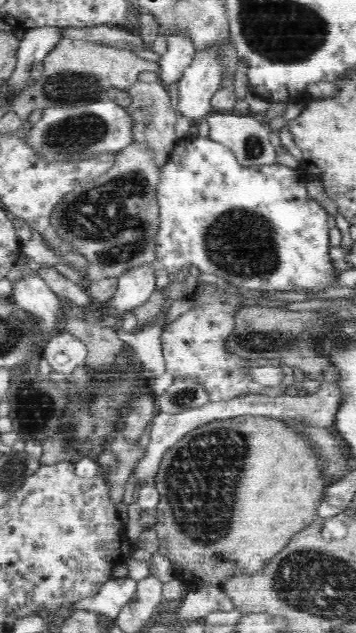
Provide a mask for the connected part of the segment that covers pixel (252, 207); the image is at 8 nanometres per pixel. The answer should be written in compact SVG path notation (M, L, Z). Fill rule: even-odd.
M194 134L187 136L178 142L174 151L169 157L168 163L160 169L159 188L156 190L156 199L159 202L160 228L158 237L155 238L156 260L158 264L169 272L175 274L182 268L195 269L197 272L214 274L225 284L232 285L234 288L244 288L248 290L264 291L283 291L296 293L318 294L325 288L335 288L335 280L339 275L334 271L334 262L330 257L330 237L328 226L328 213L322 208L318 201L308 195L306 182L300 180L297 170L291 170L282 164L256 165L245 167L240 165L235 155L228 147L212 141L208 137L199 137Z

